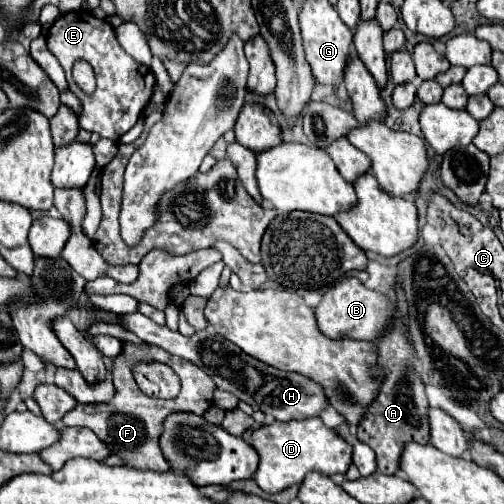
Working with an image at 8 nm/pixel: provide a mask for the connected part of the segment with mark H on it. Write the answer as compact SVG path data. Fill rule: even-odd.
M139 312L125 314L123 326L129 332L137 334L143 342L155 344L155 346L167 350L169 354L185 358L185 360L193 362L195 366L203 368L209 374L209 378L217 384L219 390L231 392L239 400L247 402L253 410L261 410L263 414L271 416L273 420L287 422L287 420L295 420L295 418L311 418L311 416L319 416L321 410L327 408L327 398L319 384L307 380L301 374L283 372L283 370L271 368L267 364L261 364L259 360L253 360L243 350L239 350L235 344L231 344L229 340L225 340L223 336L219 336L215 332L209 334L209 330L199 330L193 336L183 336L179 332L169 330L167 326L155 324L153 320L149 320L147 316L143 316Z

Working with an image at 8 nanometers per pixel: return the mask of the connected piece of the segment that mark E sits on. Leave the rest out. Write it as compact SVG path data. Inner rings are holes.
M75 10L59 16L53 26L49 28L47 36L47 48L55 54L59 64L65 70L69 90L81 100L83 112L81 112L81 122L79 126L87 132L97 132L103 138L117 140L123 136L129 128L135 126L139 120L139 114L143 108L149 104L149 98L153 94L155 86L155 76L151 76L151 68L145 64L135 62L117 42L115 28L97 16L93 16L87 10ZM77 60L83 60L91 64L95 78L97 78L97 88L93 94L85 94L73 80L71 68Z

